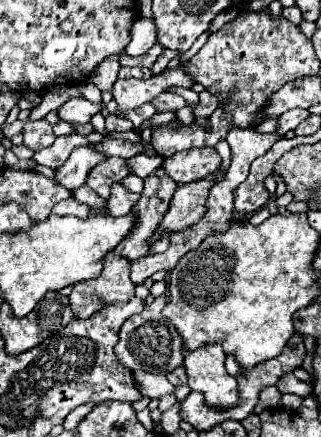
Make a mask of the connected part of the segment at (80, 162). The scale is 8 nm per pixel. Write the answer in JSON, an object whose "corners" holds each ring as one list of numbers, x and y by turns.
{"corners":[[84,145,84,147,78,147,76,151,72,151,72,155,68,157,68,161,64,163,64,167,56,169,56,181,66,187,68,191,76,189,76,187,82,187,86,183,86,175,88,171,104,161,106,157,102,153,98,153,94,149,94,145]]}

